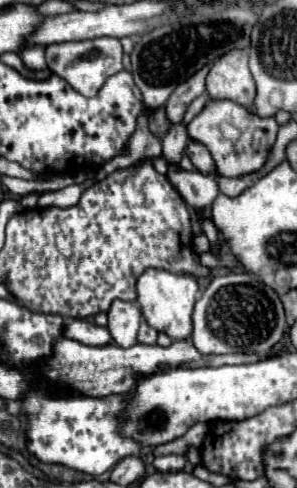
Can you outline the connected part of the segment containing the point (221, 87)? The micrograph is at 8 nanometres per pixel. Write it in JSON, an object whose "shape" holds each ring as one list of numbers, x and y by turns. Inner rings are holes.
{"shape":[[241,49,221,55,207,75,207,93,213,101,231,99,243,107,253,107,255,81,247,65,247,53]]}

